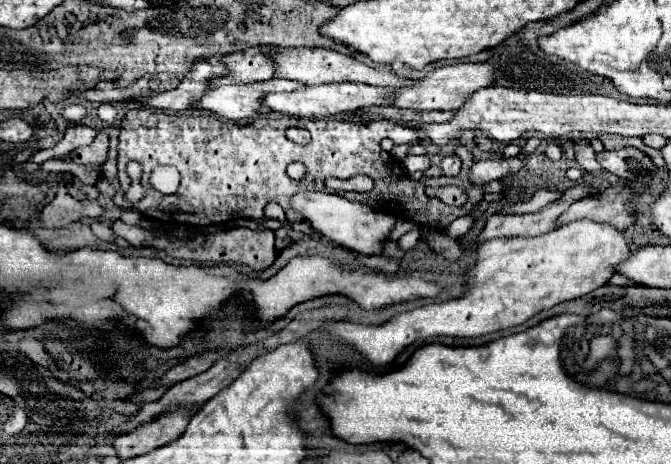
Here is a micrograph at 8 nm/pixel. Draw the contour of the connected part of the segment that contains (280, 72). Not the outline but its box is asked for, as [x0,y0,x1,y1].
[275,49,413,87]

